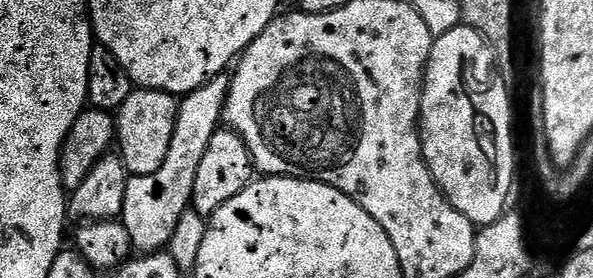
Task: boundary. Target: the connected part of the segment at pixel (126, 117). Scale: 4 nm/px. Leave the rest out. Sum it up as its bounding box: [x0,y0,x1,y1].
[114,88,177,176]

